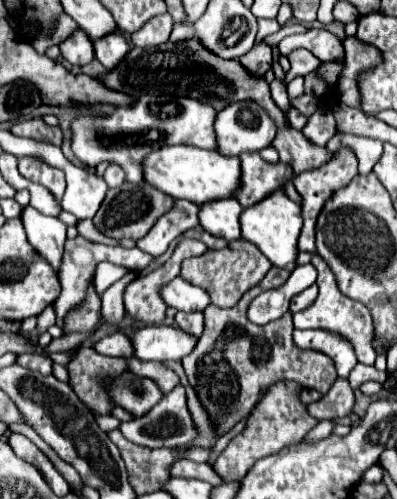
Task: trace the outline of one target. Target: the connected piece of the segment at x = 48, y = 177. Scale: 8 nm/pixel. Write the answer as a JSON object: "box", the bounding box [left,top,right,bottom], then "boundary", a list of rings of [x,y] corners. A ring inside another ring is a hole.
{"box":[20,156,66,198],"boundary":[[[36,156],[20,158],[20,174],[36,184],[48,188],[56,198],[62,198],[66,189],[65,174],[60,168],[54,168]]]}

